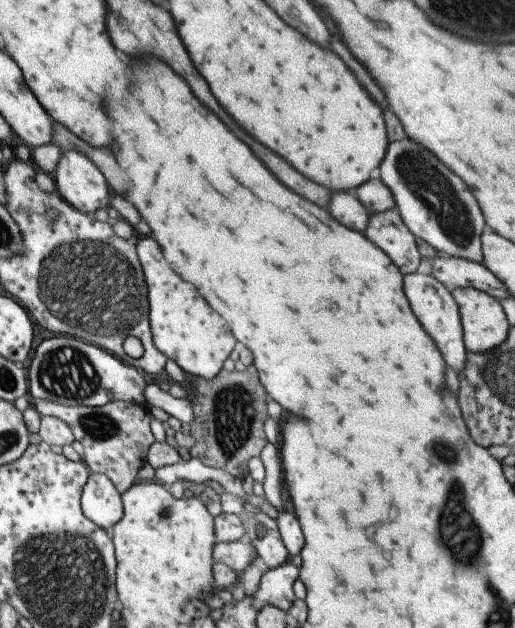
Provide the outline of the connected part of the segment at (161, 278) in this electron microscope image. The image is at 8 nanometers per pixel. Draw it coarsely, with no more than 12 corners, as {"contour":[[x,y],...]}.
{"contour":[[136,251],[154,347],[210,381],[235,348],[223,317],[167,265]]}

